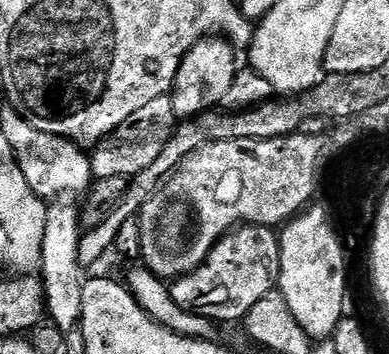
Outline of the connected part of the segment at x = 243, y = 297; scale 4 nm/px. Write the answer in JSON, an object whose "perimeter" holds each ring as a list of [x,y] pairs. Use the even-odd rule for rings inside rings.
{"perimeter":[[[239,226],[234,230],[222,236],[220,240],[211,247],[210,254],[203,260],[203,263],[197,265],[192,272],[188,272],[186,276],[179,277],[170,285],[169,295],[171,301],[178,308],[185,312],[195,312],[199,316],[203,316],[206,320],[222,322],[222,320],[239,320],[242,321],[246,317],[249,310],[253,310],[253,306],[257,306],[257,302],[261,302],[261,298],[265,298],[268,292],[273,288],[273,268],[270,263],[266,266],[259,266],[257,256],[255,256],[255,246],[265,246],[261,236],[255,232],[256,229],[251,226]],[[239,252],[247,252],[245,258],[249,258],[249,264],[239,262]]]}

